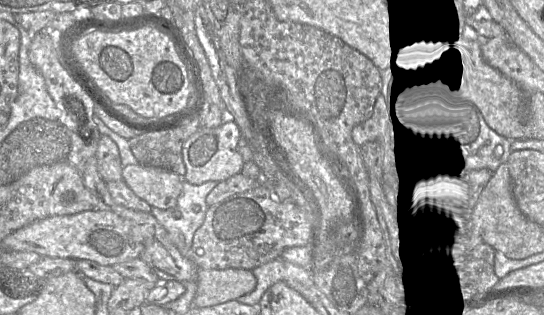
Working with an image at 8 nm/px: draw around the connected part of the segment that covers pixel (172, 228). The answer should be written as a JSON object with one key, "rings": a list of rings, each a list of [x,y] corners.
{"rings":[[[184,181],[174,208],[151,209],[151,214],[165,228],[179,252],[191,260],[194,234],[203,224],[209,207],[206,197],[217,183],[208,181],[201,185],[192,185]]]}

